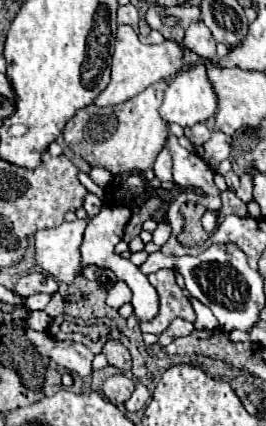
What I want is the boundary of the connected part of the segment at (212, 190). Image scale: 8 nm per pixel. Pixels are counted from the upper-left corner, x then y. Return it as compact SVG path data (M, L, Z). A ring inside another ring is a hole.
M167 137L167 149L173 157L173 181L177 185L191 185L205 193L205 199L219 201L219 189L213 183L213 171L197 155L179 145L177 137Z

